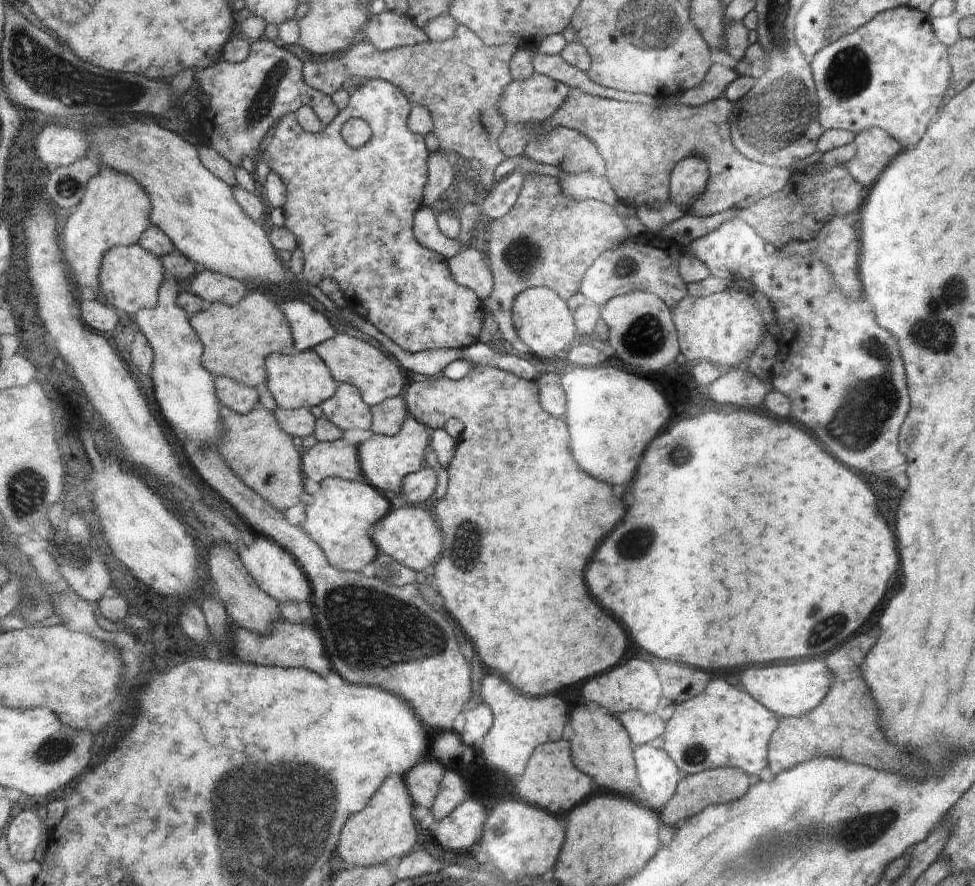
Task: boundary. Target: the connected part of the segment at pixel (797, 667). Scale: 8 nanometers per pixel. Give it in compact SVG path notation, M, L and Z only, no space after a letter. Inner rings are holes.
M796 662L796 664L772 664L772 666L748 666L740 674L740 682L748 694L754 694L762 706L774 710L778 716L802 716L817 708L828 694L830 676L824 662Z

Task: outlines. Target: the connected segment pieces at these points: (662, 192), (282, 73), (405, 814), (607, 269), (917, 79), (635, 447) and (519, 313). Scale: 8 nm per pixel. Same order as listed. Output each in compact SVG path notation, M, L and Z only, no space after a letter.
M571 88L565 104L560 110L557 110L554 118L548 118L546 122L542 122L542 128L566 127L586 135L605 162L605 177L616 192L619 202L624 202L625 205L631 204L632 207L658 208L658 206L662 206L666 200L670 199L669 179L678 162L690 156L706 158L710 170L706 190L690 204L687 213L696 218L708 218L710 215L729 208L748 208L758 200L783 190L793 172L787 168L786 172L780 172L779 167L752 162L752 160L743 158L742 154L732 147L728 126L731 109L732 103L728 98L725 99L722 96L699 107L686 106L680 102L664 106L656 99L653 105L643 105L596 98L586 92Z
M268 38L253 41L244 58L244 62L231 63L227 60L218 60L216 64L206 68L202 72L201 82L204 82L203 92L210 97L210 105L206 106L206 116L202 118L200 126L207 136L207 144L216 148L220 154L223 154L236 166L240 166L244 156L252 156L258 152L260 142L268 134L268 130L282 118L282 116L295 113L302 106L310 106L318 116L318 120L323 125L330 124L338 114L339 108L334 104L331 95L322 93L319 90L310 88L305 80L302 80L302 62L290 54L288 50L276 46Z
M397 776L390 780L386 778L386 784L382 784L381 788L377 790L378 794L374 794L374 802L370 802L366 810L354 814L350 822L345 822L346 830L341 830L342 846L338 846L338 855L344 862L356 867L384 866L392 856L406 856L418 838L412 818L412 798L404 782L400 782Z
M645 231L642 235L630 236L620 245L614 245L612 249L605 250L593 262L581 282L581 293L587 301L601 307L618 295L630 294L634 291L648 291L661 298L662 302L668 306L676 308L678 302L686 296L686 286L676 268L675 244L675 241L662 233Z
M904 5L832 39L812 60L824 130L840 128L860 134L876 127L892 136L902 149L916 146L938 112L950 82L949 54L936 35L926 13L922 30L922 12Z
M574 365L572 370L561 378L566 397L566 422L570 422L570 430L574 430L574 450L578 450L578 462L582 462L582 466L586 466L586 470L590 470L594 478L614 482L616 486L628 484L636 472L644 448L670 418L666 400L646 380L616 370L612 365L594 367Z
M533 287L518 294L512 313L518 336L533 355L550 358L560 350L565 352L576 336L576 319L561 295L551 288Z

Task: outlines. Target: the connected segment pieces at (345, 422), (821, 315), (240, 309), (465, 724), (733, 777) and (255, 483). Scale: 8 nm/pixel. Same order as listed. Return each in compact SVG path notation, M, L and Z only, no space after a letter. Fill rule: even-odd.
M339 384L337 392L328 401L321 402L322 417L340 430L368 430L371 428L372 408L361 397L358 387Z
M732 218L732 220L726 220L726 222L718 224L708 234L690 241L687 244L687 250L693 257L701 260L708 267L711 277L716 275L718 278L726 278L728 280L728 274L732 274L736 278L738 276L746 278L746 280L750 280L749 284L754 285L755 290L764 294L771 303L774 312L774 323L780 328L780 336L776 337L779 351L773 364L771 384L774 386L774 390L787 395L790 399L792 418L798 420L808 430L812 430L816 434L816 438L826 446L826 450L834 450L834 454L838 454L838 458L842 458L842 462L846 462L848 466L854 466L854 470L868 472L868 474L880 474L880 472L896 470L898 466L902 466L906 462L906 458L898 450L898 430L900 430L900 426L902 426L902 422L904 422L910 406L908 406L908 390L906 390L904 364L902 364L902 358L898 354L898 348L896 348L896 342L894 342L891 332L878 326L877 322L874 322L872 312L862 312L860 304L856 304L856 302L852 302L852 300L848 300L848 298L842 296L842 292L836 288L836 284L832 280L832 272L828 270L826 264L822 264L816 258L810 260L804 254L790 256L787 250L785 250L784 254L782 254L781 250L776 250L772 254L769 254L766 252L766 244L767 242L764 238L758 235L746 221L740 218Z
M250 289L238 306L215 302L208 310L193 315L192 320L205 343L202 362L216 377L228 376L246 386L258 388L258 384L268 381L266 362L270 354L294 356L299 353L286 314L274 300L256 289Z
M482 704L482 706L476 706L474 710L466 710L462 716L464 718L458 716L458 728L456 728L460 732L460 738L468 746L480 748L486 732L492 726L492 712L488 710L486 704Z
M718 768L718 770L708 769L698 774L681 776L680 785L677 788L675 796L668 805L662 809L662 818L666 818L666 822L684 822L684 820L694 817L704 809L700 808L700 800L704 800L704 804L712 802L710 798L718 800L718 802L728 802L728 800L738 800L748 792L750 786L750 776L744 774L742 770L736 768Z
M258 404L252 412L243 415L233 408L223 407L222 418L228 434L220 440L219 451L239 480L280 512L298 504L302 496L300 452L292 444L294 437L286 434L272 411Z

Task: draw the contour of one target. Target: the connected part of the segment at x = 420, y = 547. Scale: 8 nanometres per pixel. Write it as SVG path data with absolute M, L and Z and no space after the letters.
M412 505L394 508L392 512L386 514L382 522L378 522L378 530L374 530L374 538L378 538L378 548L385 555L414 572L430 571L431 567L440 560L442 553L441 527L428 512Z

